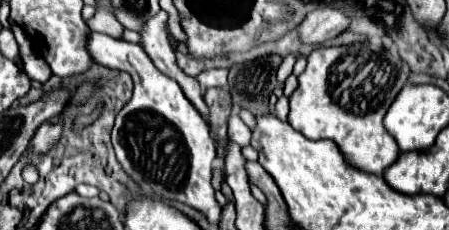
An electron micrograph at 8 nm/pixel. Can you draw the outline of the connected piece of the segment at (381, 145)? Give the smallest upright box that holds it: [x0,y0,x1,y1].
[289,41,409,175]

